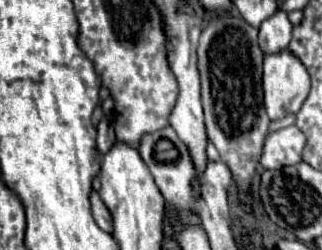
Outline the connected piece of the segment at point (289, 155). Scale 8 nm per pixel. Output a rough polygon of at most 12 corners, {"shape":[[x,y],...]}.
{"shape":[[284,127],[266,137],[260,165],[298,165],[306,135]]}

